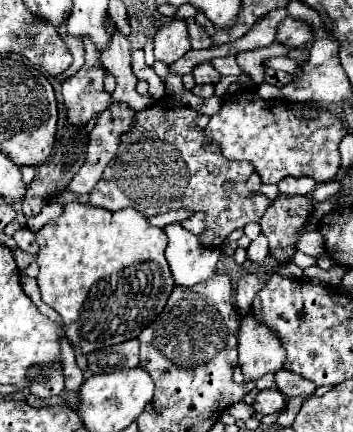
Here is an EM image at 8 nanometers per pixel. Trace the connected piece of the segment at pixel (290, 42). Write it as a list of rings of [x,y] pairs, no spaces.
[[[286,18],[278,26],[278,32],[276,32],[276,42],[284,44],[288,48],[298,48],[304,42],[308,42],[310,38],[312,38],[312,30],[304,22],[298,22],[292,18]]]

